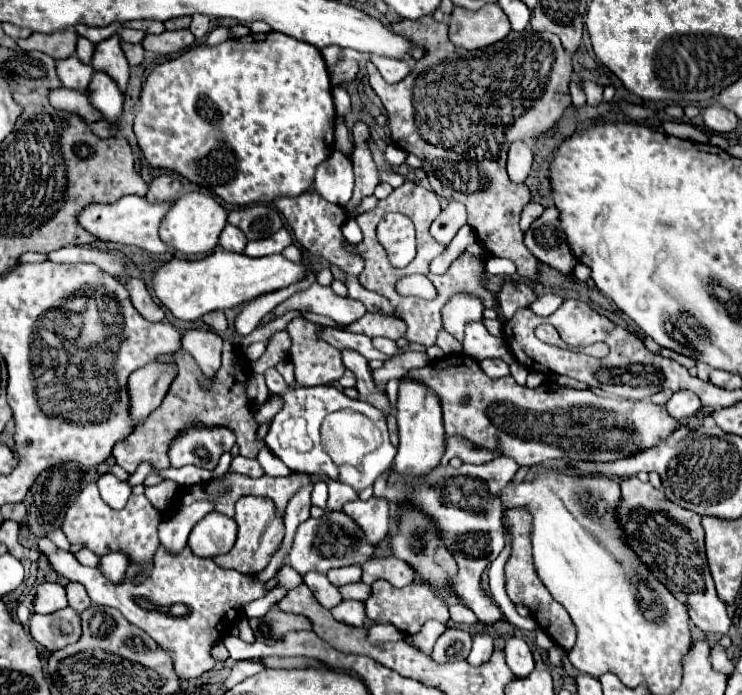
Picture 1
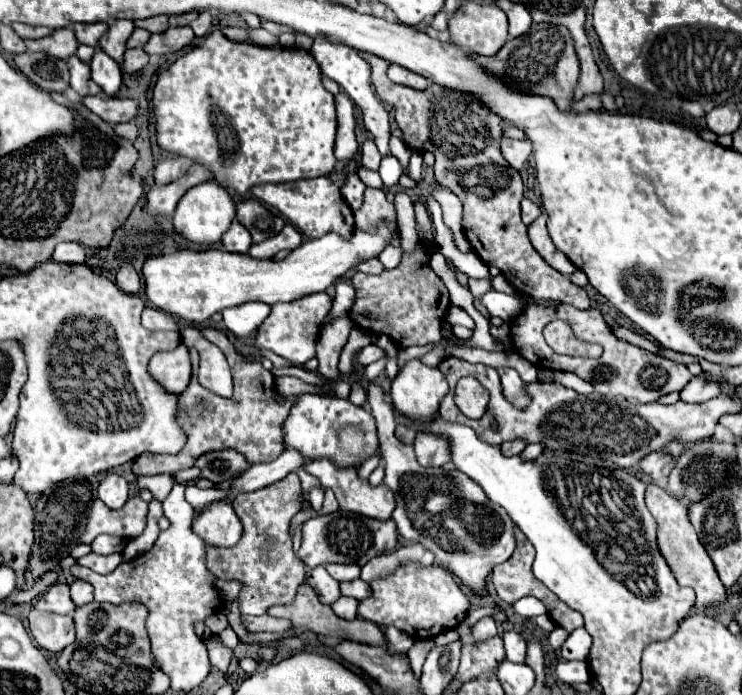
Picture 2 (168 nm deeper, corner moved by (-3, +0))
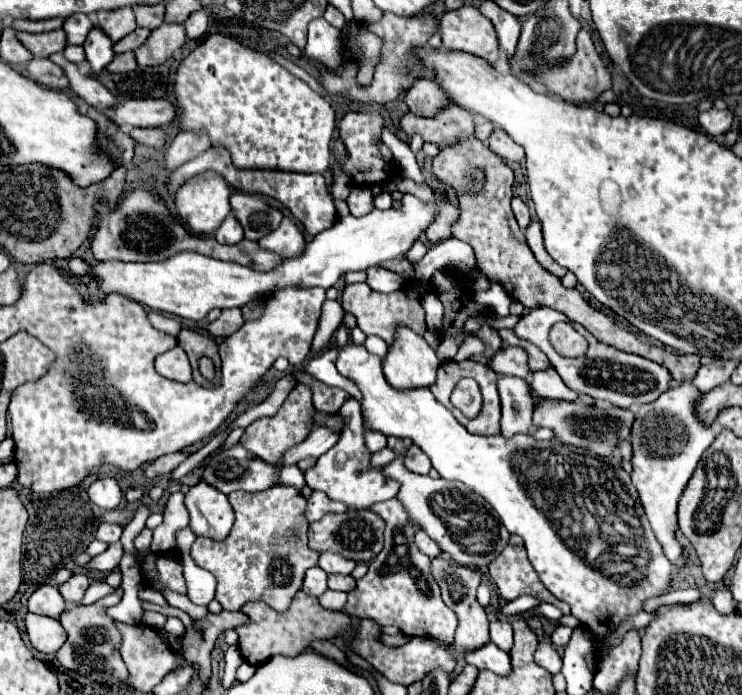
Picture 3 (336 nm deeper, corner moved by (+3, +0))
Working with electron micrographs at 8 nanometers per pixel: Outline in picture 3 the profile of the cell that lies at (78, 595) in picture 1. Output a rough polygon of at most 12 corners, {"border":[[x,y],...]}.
{"border":[[73,574],[59,592],[65,602],[79,602],[89,586],[85,574]]}

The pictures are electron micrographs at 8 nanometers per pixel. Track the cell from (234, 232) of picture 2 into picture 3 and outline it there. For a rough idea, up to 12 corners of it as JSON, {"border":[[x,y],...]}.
{"border":[[229,214],[215,232],[221,244],[243,240],[243,228]]}

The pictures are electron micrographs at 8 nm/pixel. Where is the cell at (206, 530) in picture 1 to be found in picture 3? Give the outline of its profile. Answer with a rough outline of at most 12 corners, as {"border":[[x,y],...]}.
{"border":[[201,480],[185,494],[189,528],[211,540],[227,538],[233,508]]}

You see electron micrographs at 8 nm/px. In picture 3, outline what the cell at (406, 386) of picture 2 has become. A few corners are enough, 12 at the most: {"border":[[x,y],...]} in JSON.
{"border":[[397,326],[383,358],[395,388],[435,384],[441,366],[427,340]]}

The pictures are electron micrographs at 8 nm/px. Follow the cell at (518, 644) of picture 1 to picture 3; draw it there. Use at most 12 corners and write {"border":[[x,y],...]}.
{"border":[[491,620],[489,636],[505,652],[513,630],[507,620]]}

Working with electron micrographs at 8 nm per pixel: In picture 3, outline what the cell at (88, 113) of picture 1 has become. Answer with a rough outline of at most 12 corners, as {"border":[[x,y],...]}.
{"border":[[167,98],[127,100],[109,110],[123,130],[169,126]]}

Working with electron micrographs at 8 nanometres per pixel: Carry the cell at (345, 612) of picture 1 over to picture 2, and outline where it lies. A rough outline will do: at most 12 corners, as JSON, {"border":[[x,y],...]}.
{"border":[[341,596],[333,602],[333,612],[343,620],[357,618],[359,602]]}

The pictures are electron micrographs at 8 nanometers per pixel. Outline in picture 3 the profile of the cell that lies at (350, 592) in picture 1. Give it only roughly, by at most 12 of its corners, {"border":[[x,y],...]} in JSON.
{"border":[[329,576],[329,588],[349,592],[355,588],[353,576]]}

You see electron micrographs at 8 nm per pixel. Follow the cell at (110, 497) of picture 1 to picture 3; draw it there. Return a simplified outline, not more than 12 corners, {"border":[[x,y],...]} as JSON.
{"border":[[111,476],[89,486],[91,502],[101,510],[115,510],[123,498]]}

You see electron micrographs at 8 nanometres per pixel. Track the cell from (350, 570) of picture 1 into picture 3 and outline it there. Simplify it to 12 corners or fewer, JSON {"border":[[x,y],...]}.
{"border":[[323,552],[319,566],[327,574],[351,574],[355,560]]}

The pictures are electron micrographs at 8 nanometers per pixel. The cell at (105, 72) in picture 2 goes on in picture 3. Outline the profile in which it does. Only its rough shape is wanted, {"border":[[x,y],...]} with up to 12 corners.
{"border":[[97,24],[83,48],[93,72],[113,60],[113,42]]}

